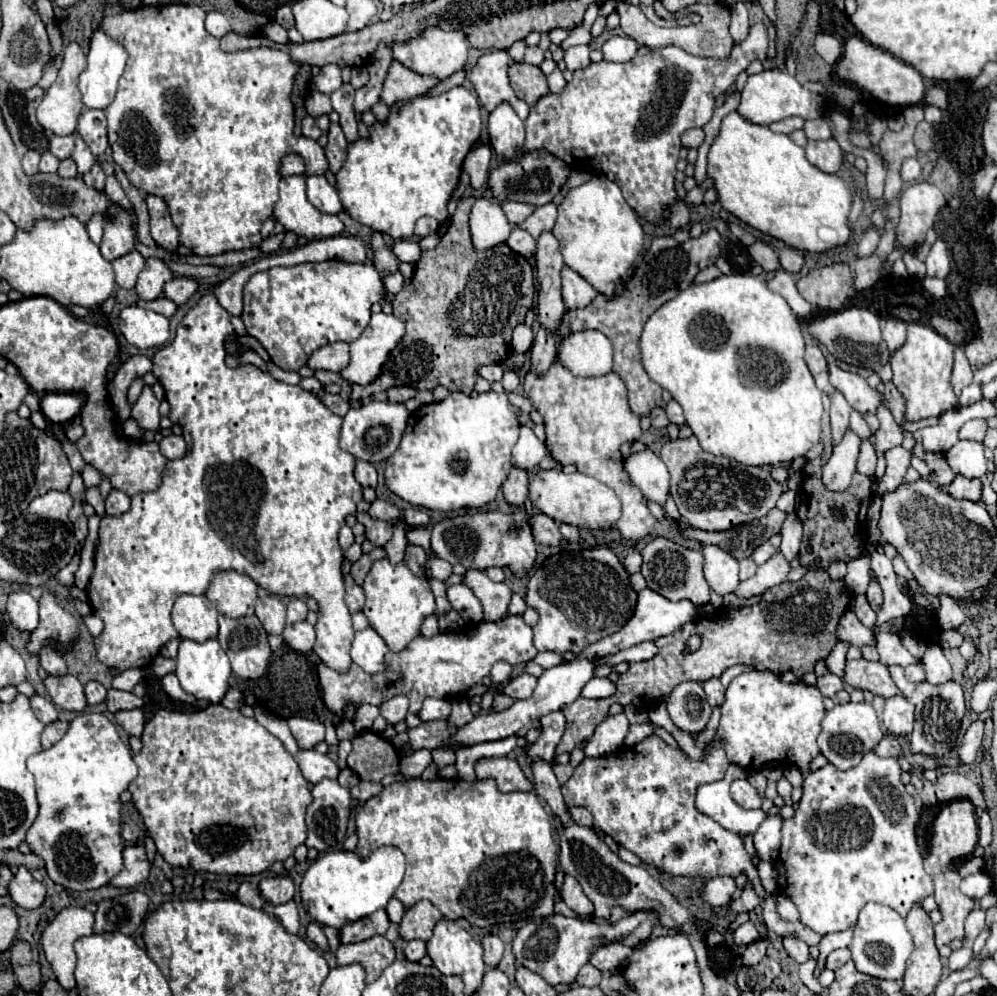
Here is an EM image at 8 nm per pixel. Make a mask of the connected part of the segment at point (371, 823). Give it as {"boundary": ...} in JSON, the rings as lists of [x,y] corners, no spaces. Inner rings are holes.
{"boundary":[[[408,778],[406,782],[392,782],[390,786],[384,786],[384,790],[378,796],[370,798],[368,802],[364,802],[360,806],[360,810],[356,814],[356,834],[358,834],[356,854],[360,858],[370,856],[374,850],[378,850],[382,846],[394,846],[394,848],[402,850],[402,854],[406,856],[406,874],[404,874],[400,888],[396,890],[396,900],[400,900],[406,908],[412,908],[420,900],[430,900],[444,914],[444,918],[448,918],[448,920],[466,918],[472,926],[478,926],[478,928],[488,928],[492,924],[520,922],[520,920],[524,920],[524,912],[526,912],[526,920],[554,916],[554,904],[556,904],[556,896],[558,896],[558,888],[554,884],[558,865],[558,845],[552,838],[552,824],[548,820],[544,804],[540,802],[540,798],[534,792],[508,792],[508,794],[504,794],[496,788],[494,778],[472,780],[472,782],[444,780],[444,778],[434,778],[434,780]]]}

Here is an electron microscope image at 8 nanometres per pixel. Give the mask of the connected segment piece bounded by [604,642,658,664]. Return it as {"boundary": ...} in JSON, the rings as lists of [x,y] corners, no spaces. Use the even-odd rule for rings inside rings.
{"boundary":[[[654,642],[636,644],[624,652],[618,652],[612,656],[612,660],[604,660],[604,664],[620,664],[620,662],[646,662],[652,660],[658,654],[658,646]]]}

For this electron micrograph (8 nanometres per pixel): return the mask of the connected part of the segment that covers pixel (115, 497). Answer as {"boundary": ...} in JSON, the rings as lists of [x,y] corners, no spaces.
{"boundary":[[[110,490],[106,498],[106,514],[108,516],[120,516],[128,512],[130,508],[130,498],[122,490]]]}

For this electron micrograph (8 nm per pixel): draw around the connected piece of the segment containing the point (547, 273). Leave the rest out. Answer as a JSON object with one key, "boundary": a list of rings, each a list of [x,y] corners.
{"boundary":[[[544,232],[538,238],[538,250],[536,250],[536,272],[538,272],[538,324],[558,334],[558,326],[562,320],[562,314],[566,310],[562,292],[560,292],[560,270],[562,270],[562,254],[558,250],[558,240],[552,236],[552,232]]]}

